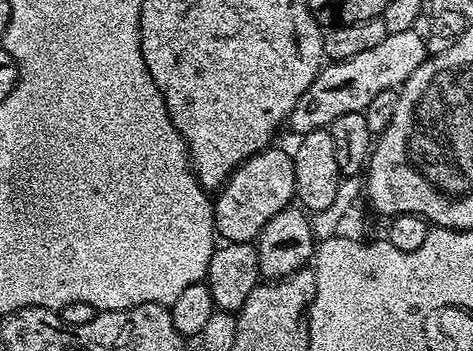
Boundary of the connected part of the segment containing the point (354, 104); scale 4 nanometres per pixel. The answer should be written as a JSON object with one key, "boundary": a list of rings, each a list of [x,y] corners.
{"boundary":[[[413,30],[402,34],[388,34],[371,50],[357,54],[355,58],[333,60],[325,63],[319,74],[310,82],[310,90],[298,98],[298,102],[290,117],[290,128],[296,134],[312,132],[315,128],[328,128],[334,118],[342,118],[342,114],[363,112],[366,106],[382,90],[399,89],[406,83],[410,74],[422,66],[422,62],[429,57],[425,37]]]}

